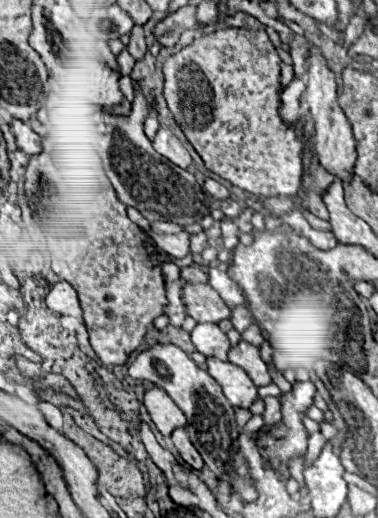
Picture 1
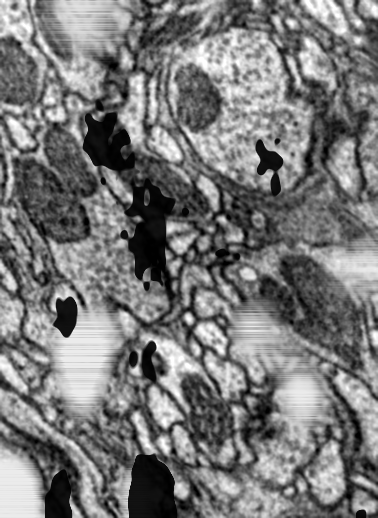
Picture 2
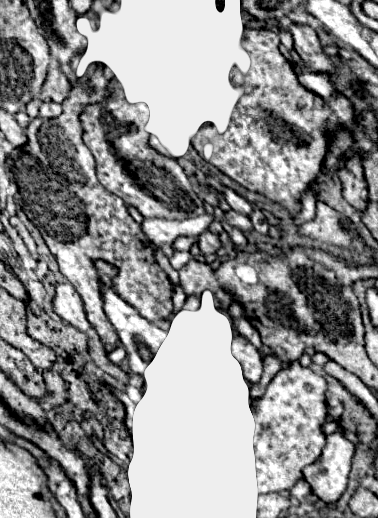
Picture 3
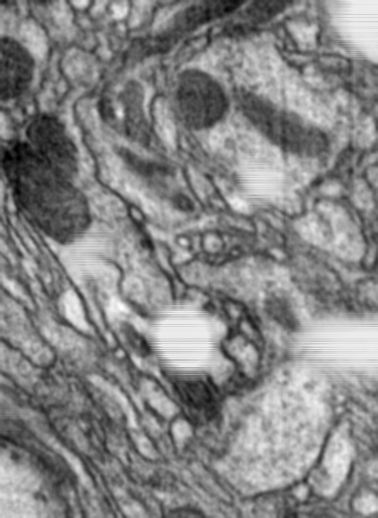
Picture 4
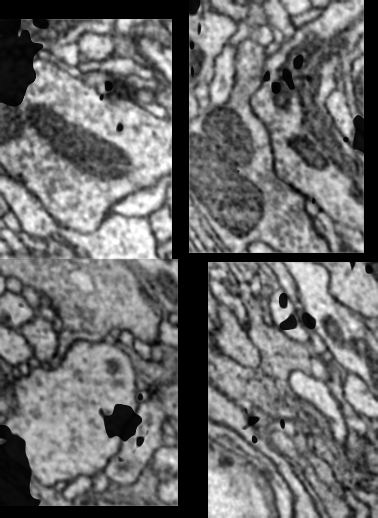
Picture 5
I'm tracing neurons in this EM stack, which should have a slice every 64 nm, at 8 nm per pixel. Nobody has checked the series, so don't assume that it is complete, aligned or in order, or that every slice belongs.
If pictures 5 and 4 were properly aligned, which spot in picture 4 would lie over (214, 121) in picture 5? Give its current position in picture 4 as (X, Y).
(39, 127)

